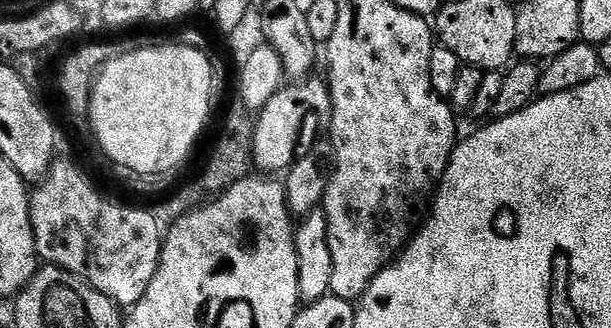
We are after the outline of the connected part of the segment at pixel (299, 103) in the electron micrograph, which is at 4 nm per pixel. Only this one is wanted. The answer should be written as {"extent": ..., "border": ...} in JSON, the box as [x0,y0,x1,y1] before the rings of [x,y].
{"extent":[251,75,331,175],"border":[[[312,75],[302,81],[287,83],[280,87],[273,95],[273,99],[269,99],[269,103],[265,103],[265,107],[258,110],[254,118],[255,130],[251,148],[254,168],[263,175],[279,175],[290,169],[300,152],[299,136],[307,125],[307,116],[314,109],[319,109],[322,105],[323,108],[330,106],[330,103],[331,90],[322,76]]]}

